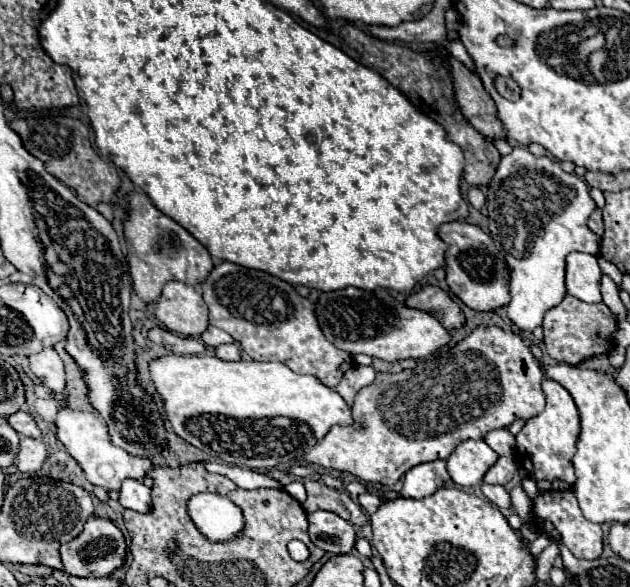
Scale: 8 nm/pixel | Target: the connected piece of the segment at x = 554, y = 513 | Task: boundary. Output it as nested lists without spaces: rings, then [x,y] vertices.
[[[549,492],[549,494],[539,494],[539,498],[533,504],[533,512],[535,516],[539,516],[541,520],[549,520],[555,522],[563,544],[573,552],[575,558],[583,558],[583,560],[595,560],[601,556],[603,550],[603,532],[601,526],[595,522],[589,522],[583,514],[581,508],[577,506],[577,498],[573,492]]]

